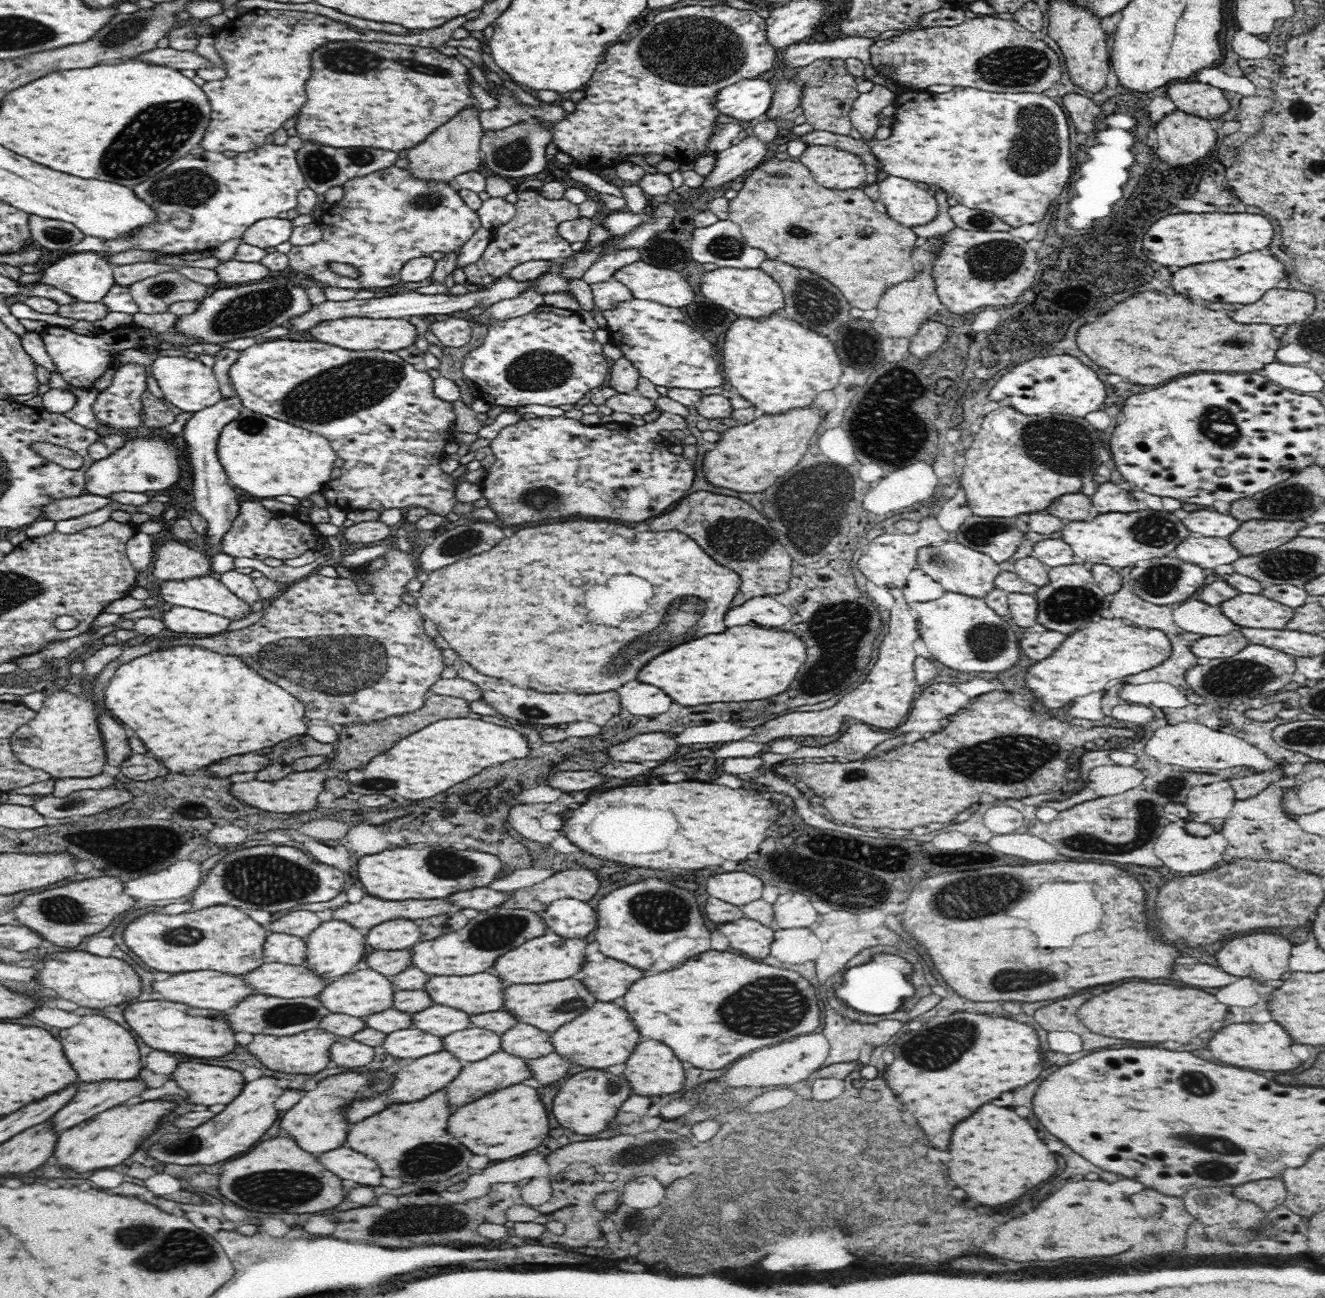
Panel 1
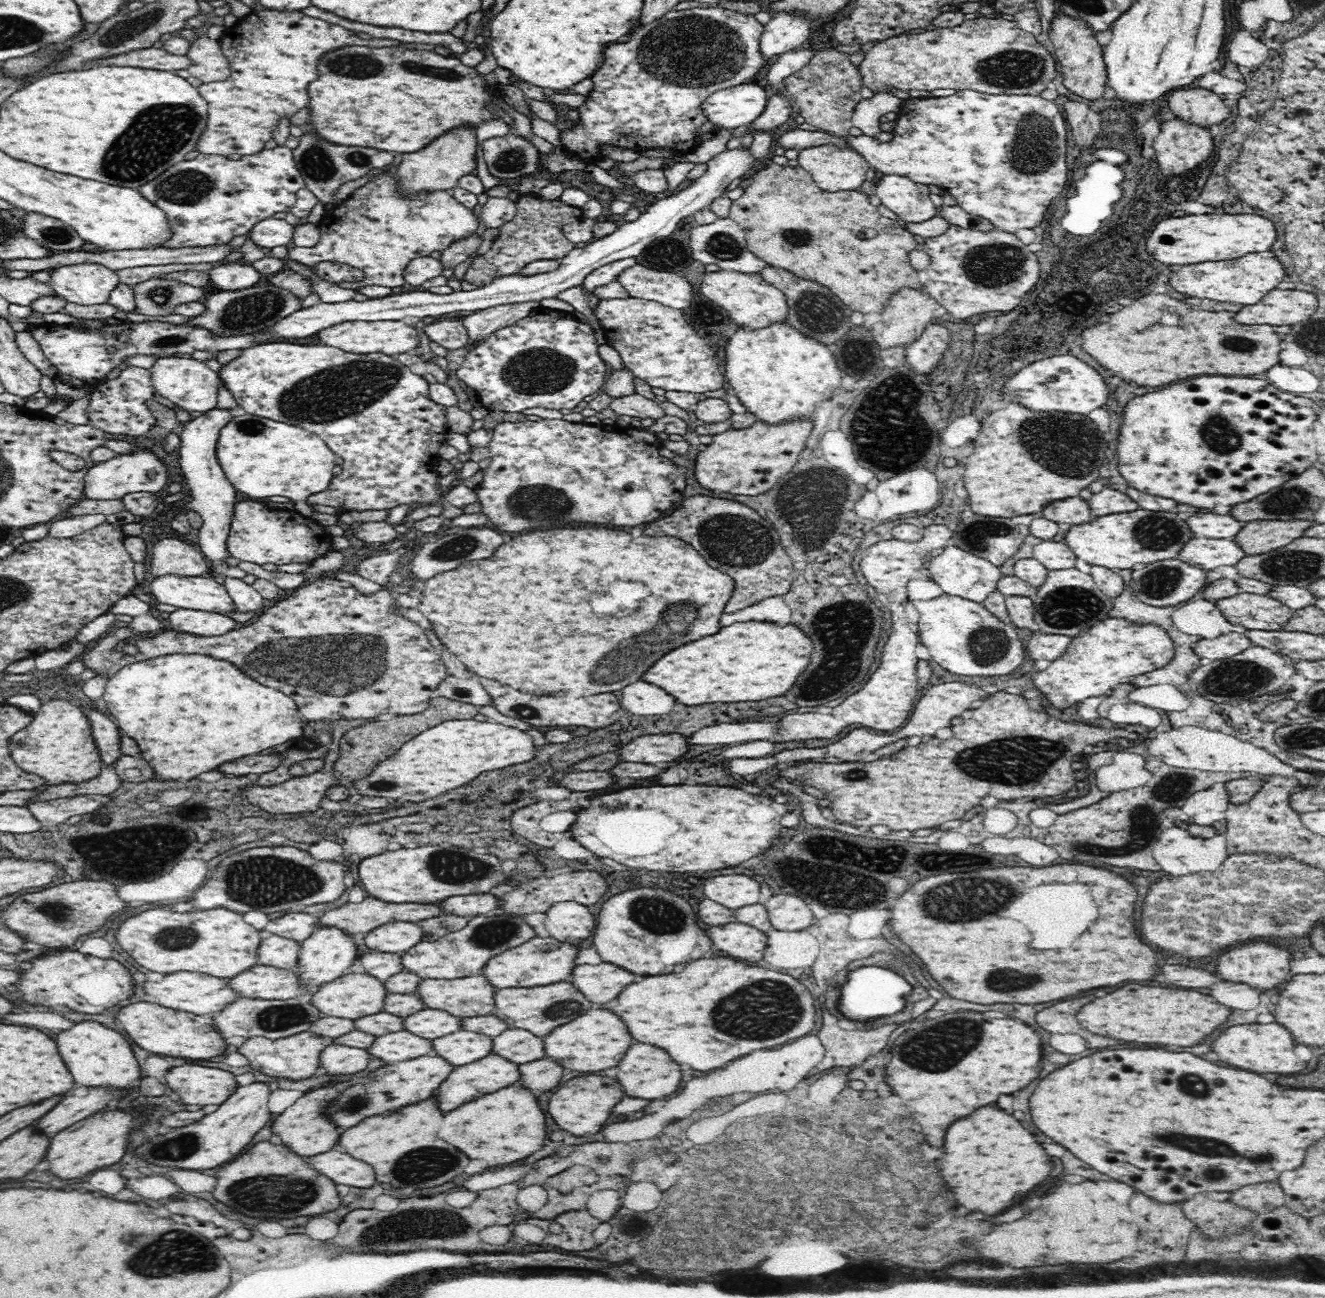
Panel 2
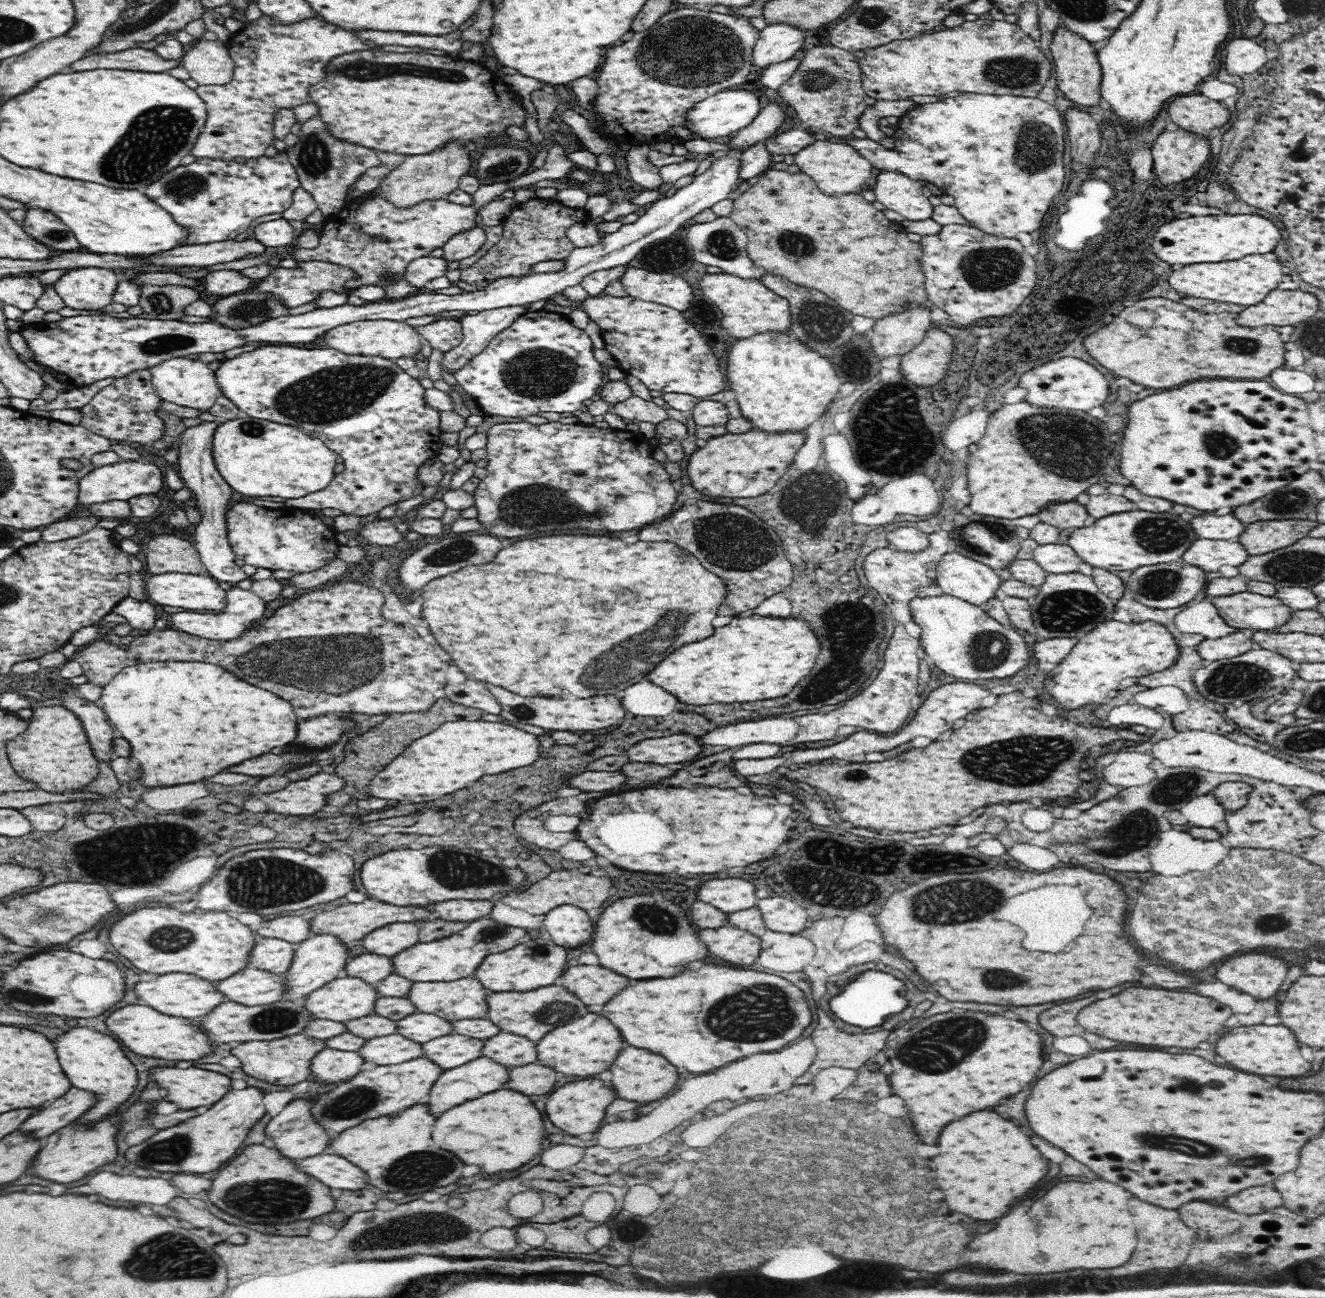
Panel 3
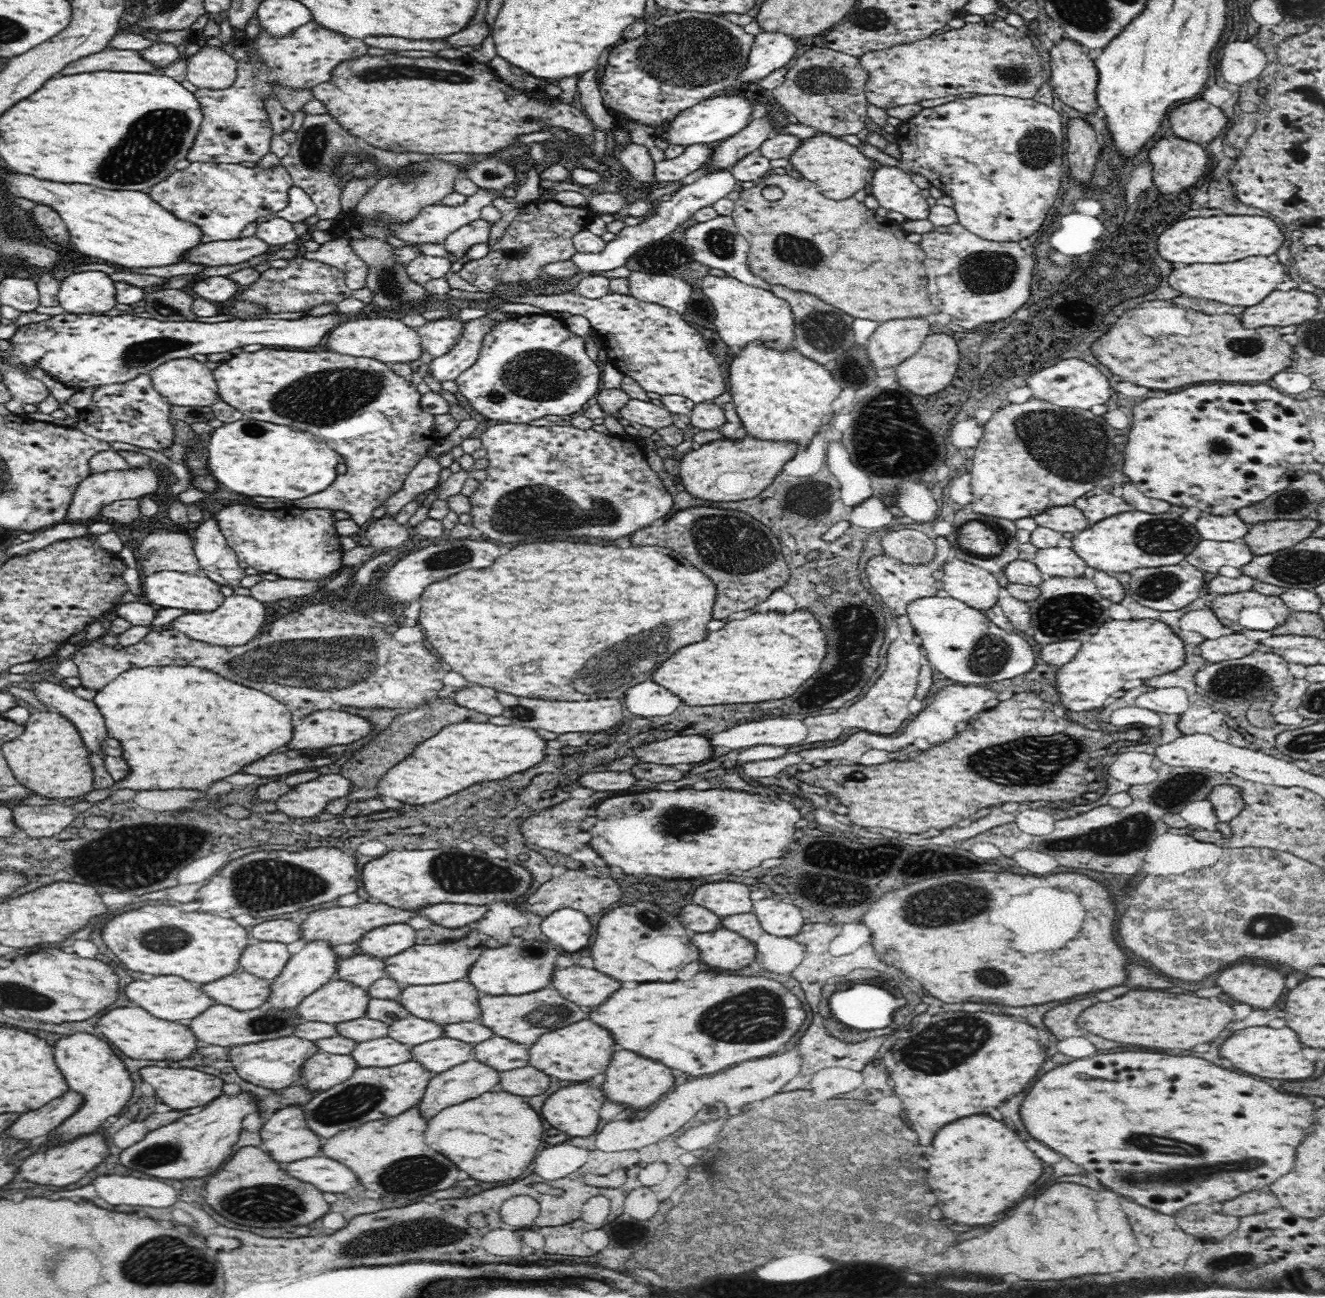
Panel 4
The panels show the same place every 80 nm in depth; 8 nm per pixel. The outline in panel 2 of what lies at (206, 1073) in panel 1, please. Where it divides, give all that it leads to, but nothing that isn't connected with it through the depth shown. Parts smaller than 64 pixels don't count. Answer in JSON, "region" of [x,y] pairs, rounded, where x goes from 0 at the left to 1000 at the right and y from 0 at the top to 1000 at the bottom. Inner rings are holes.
{"region":[[[143,817],[137,823],[130,823],[125,827],[125,835],[139,851],[168,851],[177,840],[178,830],[175,826],[155,821],[146,821]]]}

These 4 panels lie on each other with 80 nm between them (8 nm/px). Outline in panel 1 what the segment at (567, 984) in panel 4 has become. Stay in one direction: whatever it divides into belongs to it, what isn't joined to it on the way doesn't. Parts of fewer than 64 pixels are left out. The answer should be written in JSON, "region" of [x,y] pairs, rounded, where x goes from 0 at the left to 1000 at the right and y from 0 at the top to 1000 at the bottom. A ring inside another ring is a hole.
{"region":[[[457,737],[455,741],[443,741],[437,753],[445,762],[450,771],[466,771],[482,753],[488,752],[479,743]]]}

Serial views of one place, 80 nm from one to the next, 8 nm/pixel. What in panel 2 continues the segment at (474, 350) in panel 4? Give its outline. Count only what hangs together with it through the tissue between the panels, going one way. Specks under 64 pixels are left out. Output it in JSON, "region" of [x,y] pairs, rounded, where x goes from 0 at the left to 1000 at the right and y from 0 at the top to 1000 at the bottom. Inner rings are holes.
{"region":[[[402,232],[377,234],[351,243],[349,250],[354,259],[352,265],[364,265],[373,253],[380,253],[381,250],[385,250],[388,247],[398,243],[408,236],[407,233]]]}

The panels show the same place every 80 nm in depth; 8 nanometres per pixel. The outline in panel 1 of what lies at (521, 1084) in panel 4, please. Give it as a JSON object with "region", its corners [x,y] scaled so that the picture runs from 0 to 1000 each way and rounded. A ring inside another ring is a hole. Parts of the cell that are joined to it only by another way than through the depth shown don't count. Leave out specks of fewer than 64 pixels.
{"region":[[[419,810],[408,815],[398,816],[397,820],[401,830],[406,833],[406,837],[414,837],[420,832],[426,831],[429,824],[432,822],[429,817]]]}

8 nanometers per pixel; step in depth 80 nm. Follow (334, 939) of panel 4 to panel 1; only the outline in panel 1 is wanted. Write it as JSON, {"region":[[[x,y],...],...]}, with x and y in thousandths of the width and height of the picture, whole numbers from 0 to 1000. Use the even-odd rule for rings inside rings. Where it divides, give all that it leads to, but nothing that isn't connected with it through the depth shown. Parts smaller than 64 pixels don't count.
{"region":[[[276,690],[269,696],[260,696],[251,703],[251,708],[261,709],[269,715],[282,715],[288,710],[306,708],[315,709],[339,703],[341,696],[337,692],[325,692],[325,693],[288,693]]]}

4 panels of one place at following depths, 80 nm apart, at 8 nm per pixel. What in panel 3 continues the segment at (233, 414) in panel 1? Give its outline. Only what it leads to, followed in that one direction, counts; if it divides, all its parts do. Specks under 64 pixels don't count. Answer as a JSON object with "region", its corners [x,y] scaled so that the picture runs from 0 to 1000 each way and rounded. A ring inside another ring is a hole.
{"region":[[[154,325],[151,328],[142,329],[137,334],[135,351],[134,354],[134,365],[137,367],[133,371],[136,374],[143,376],[148,384],[149,394],[151,394],[152,402],[148,404],[146,411],[146,421],[152,432],[154,441],[165,448],[174,448],[177,450],[186,445],[183,437],[178,435],[177,424],[173,419],[171,410],[171,394],[175,378],[169,371],[166,362],[163,360],[161,352],[160,340],[165,327]]]}

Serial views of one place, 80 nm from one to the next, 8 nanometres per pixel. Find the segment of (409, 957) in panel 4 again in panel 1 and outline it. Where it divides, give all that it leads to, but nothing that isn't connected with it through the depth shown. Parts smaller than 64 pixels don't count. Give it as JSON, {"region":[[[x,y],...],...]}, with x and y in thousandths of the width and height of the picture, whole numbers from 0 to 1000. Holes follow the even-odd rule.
{"region":[[[373,699],[362,703],[352,713],[344,718],[339,718],[328,724],[317,725],[311,730],[311,745],[318,747],[326,752],[355,752],[370,748],[374,740],[396,727],[398,724],[413,719],[409,705],[396,700]]]}

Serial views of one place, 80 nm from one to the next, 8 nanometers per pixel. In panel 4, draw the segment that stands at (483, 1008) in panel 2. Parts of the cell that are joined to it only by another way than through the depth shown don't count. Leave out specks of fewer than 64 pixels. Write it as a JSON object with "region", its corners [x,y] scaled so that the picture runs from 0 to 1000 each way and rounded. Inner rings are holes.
{"region":[[[348,754],[336,758],[307,760],[303,764],[300,771],[310,783],[318,784],[337,790],[362,786],[365,782],[365,777],[362,773],[362,767],[362,764],[356,759],[356,757]]]}

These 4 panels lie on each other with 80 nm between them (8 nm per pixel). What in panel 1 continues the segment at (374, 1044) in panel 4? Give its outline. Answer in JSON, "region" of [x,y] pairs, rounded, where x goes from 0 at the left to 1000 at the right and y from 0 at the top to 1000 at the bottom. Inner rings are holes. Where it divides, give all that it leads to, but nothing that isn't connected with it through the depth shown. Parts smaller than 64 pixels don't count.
{"region":[[[306,792],[291,797],[288,804],[291,812],[297,815],[317,815],[334,809],[334,800],[328,796],[320,795],[316,792]]]}

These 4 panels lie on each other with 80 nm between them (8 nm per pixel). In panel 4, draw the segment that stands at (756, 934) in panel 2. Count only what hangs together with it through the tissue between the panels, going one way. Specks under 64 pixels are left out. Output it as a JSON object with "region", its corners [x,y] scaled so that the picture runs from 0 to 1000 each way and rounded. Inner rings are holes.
{"region":[[[544,714],[536,718],[523,719],[522,724],[528,731],[528,741],[536,746],[558,747],[572,740],[571,727],[554,716]]]}

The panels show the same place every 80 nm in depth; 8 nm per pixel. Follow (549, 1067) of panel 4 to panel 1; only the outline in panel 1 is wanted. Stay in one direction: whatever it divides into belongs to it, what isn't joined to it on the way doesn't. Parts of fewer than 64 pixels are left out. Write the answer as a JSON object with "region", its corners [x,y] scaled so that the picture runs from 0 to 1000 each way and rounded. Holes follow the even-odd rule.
{"region":[[[450,771],[441,781],[435,783],[415,797],[417,810],[429,817],[432,821],[441,823],[459,823],[462,820],[472,818],[478,806],[483,803],[483,797],[474,781],[469,773]]]}

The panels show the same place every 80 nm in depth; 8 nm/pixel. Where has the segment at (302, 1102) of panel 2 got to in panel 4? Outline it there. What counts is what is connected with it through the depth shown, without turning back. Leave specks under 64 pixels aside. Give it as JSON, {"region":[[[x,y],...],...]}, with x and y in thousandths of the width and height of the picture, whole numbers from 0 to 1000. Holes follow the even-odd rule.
{"region":[[[220,851],[210,854],[196,870],[198,882],[212,897],[242,889],[242,877],[231,867],[229,851]]]}

